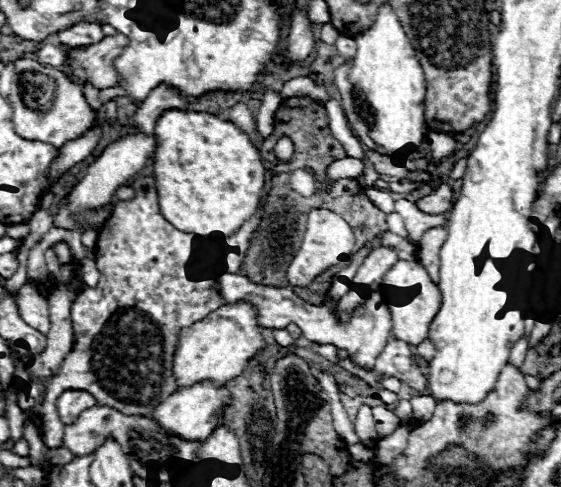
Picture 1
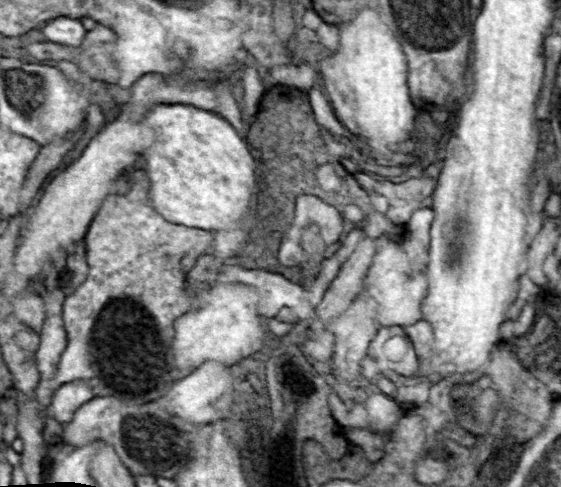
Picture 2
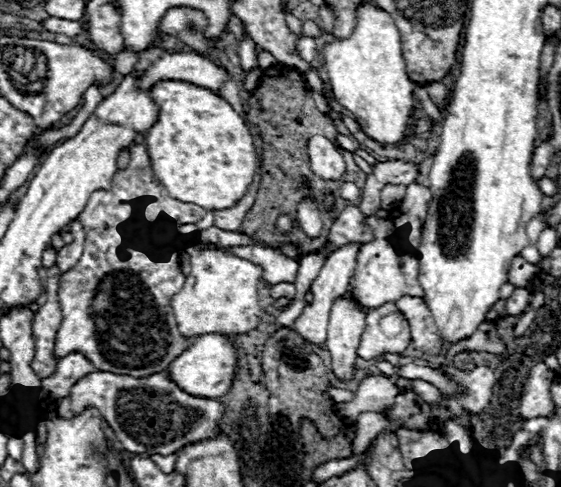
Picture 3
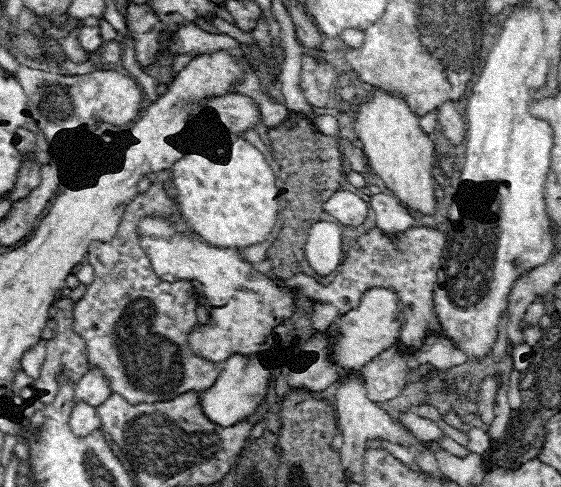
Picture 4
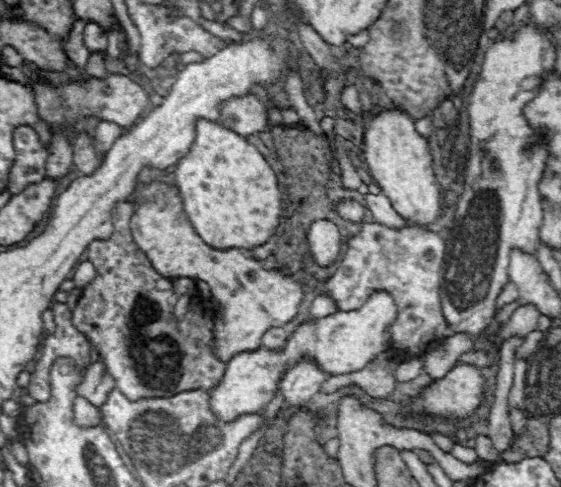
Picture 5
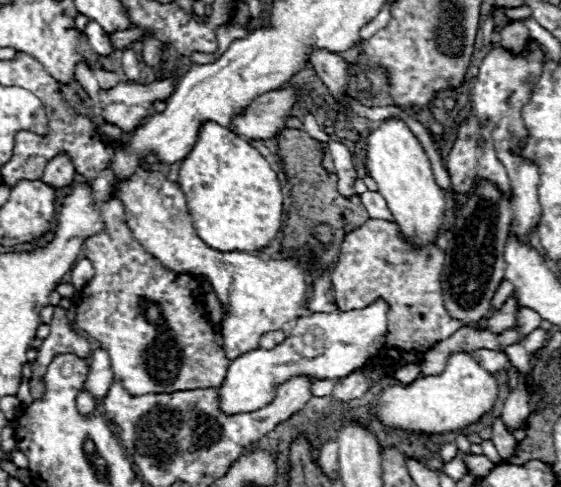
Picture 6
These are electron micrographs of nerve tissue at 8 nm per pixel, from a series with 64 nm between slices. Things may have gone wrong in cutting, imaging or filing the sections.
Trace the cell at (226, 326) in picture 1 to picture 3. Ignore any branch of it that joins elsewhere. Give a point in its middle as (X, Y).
(221, 295)

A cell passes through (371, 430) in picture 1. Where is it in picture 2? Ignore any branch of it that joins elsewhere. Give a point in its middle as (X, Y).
(358, 417)

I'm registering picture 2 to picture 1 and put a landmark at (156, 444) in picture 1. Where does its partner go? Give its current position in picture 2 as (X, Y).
(153, 436)

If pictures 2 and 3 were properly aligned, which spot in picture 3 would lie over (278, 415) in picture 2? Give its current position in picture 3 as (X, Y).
(273, 392)

